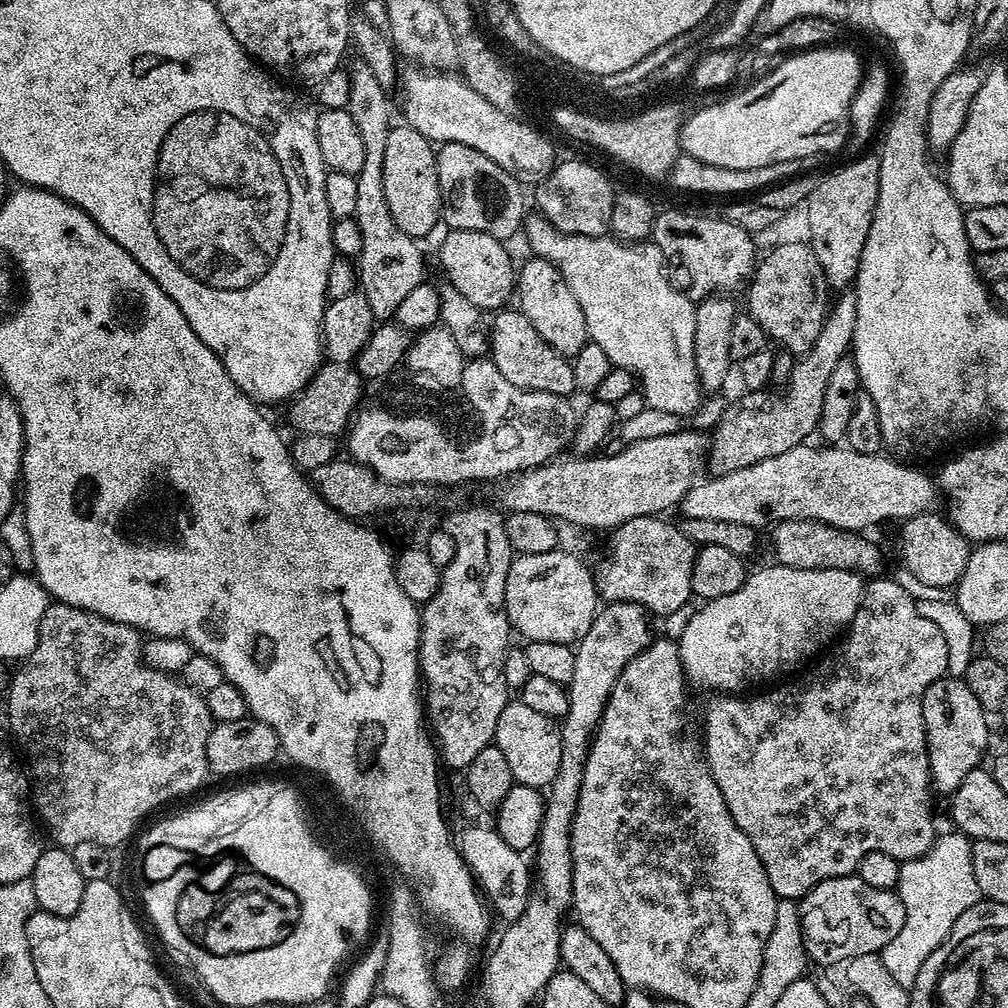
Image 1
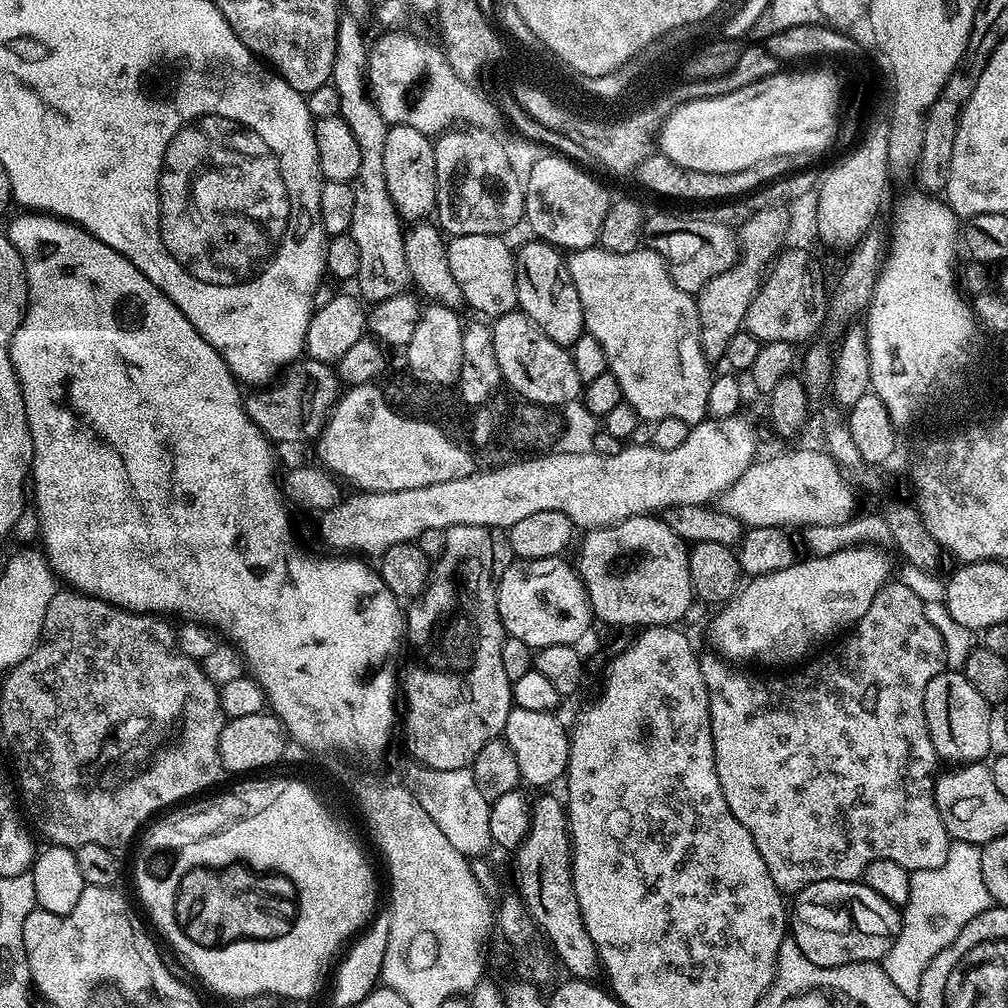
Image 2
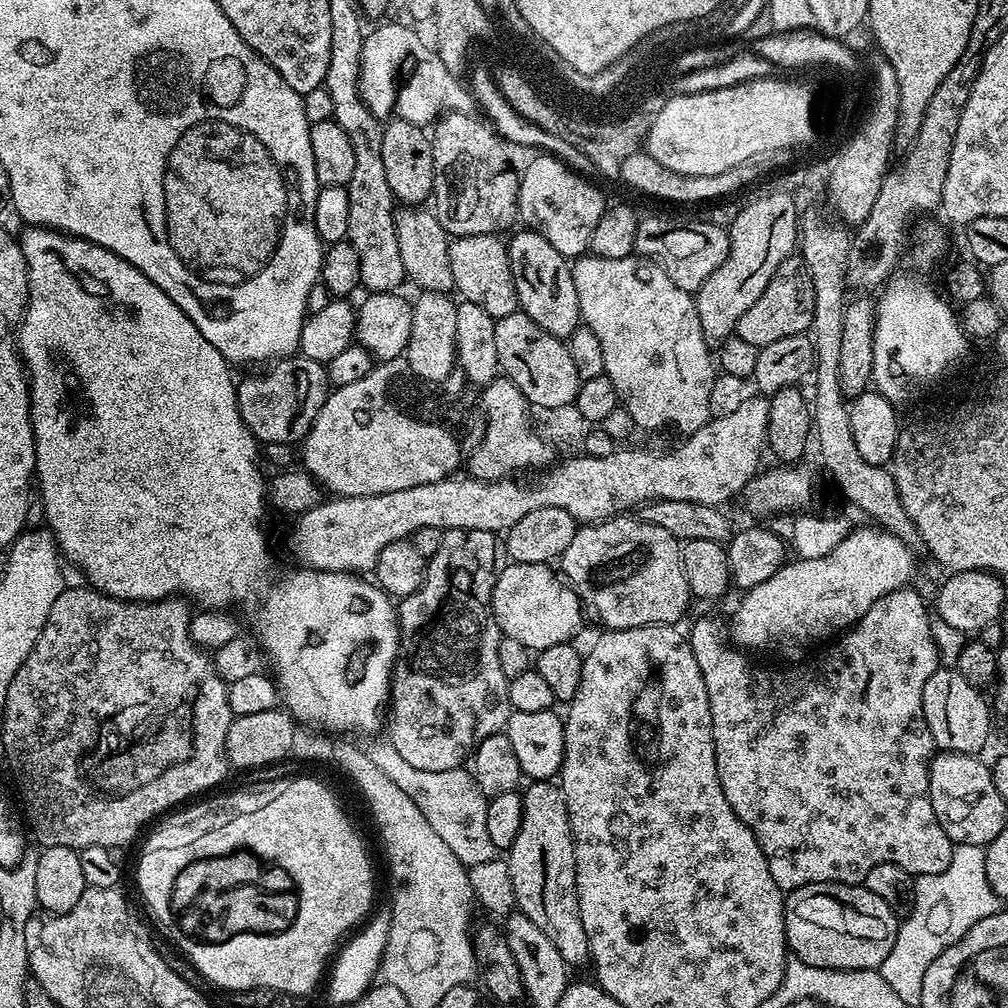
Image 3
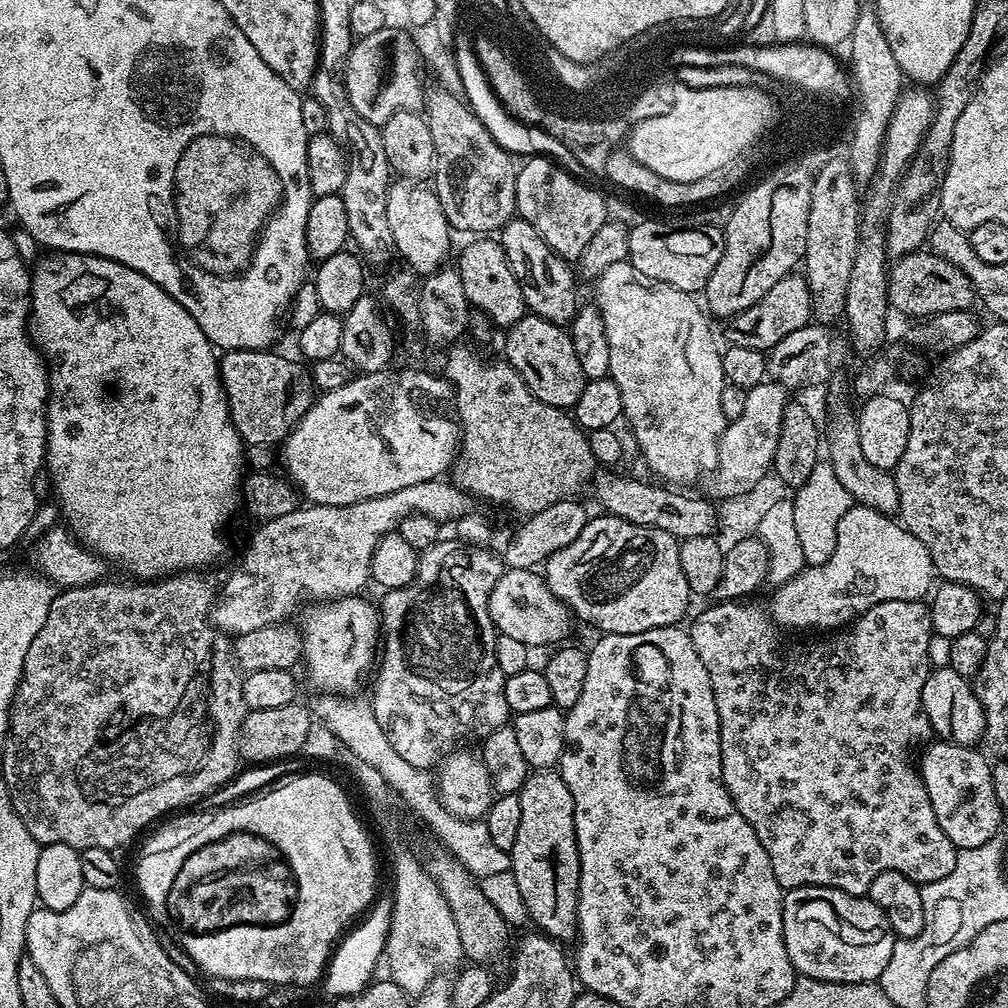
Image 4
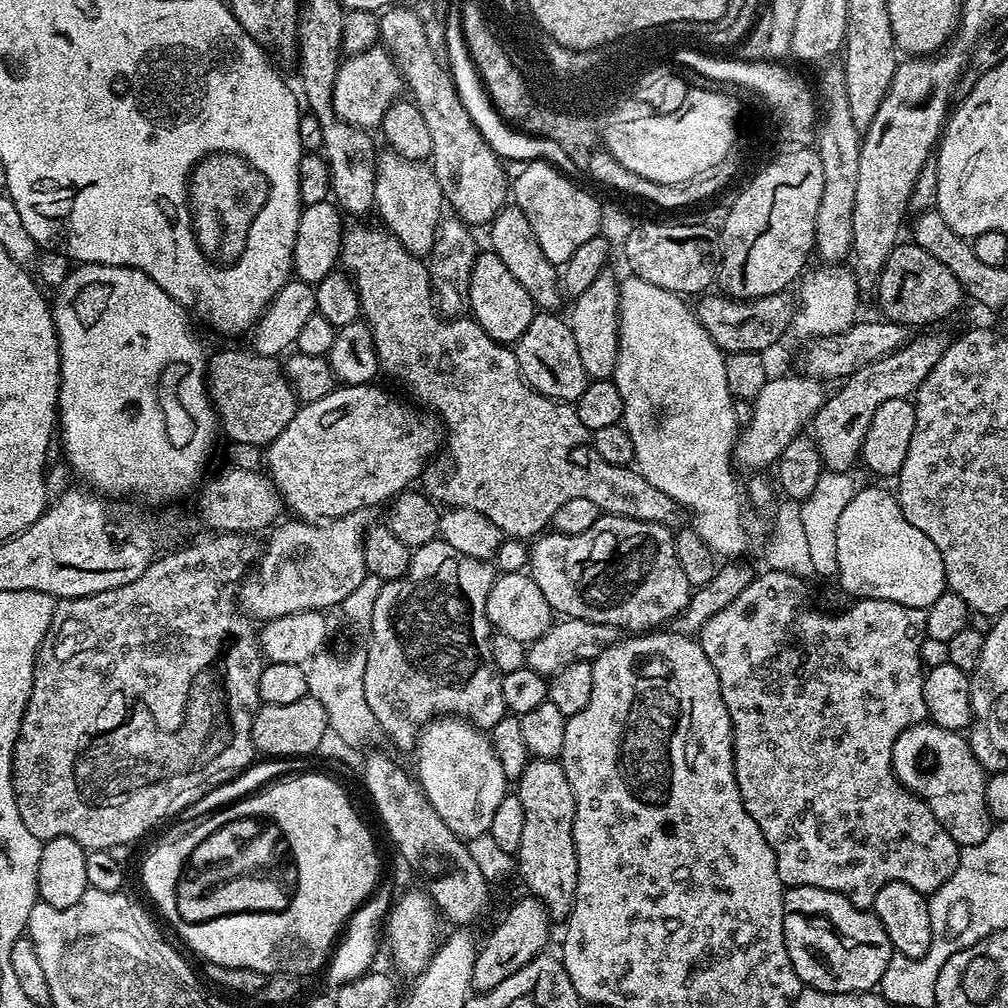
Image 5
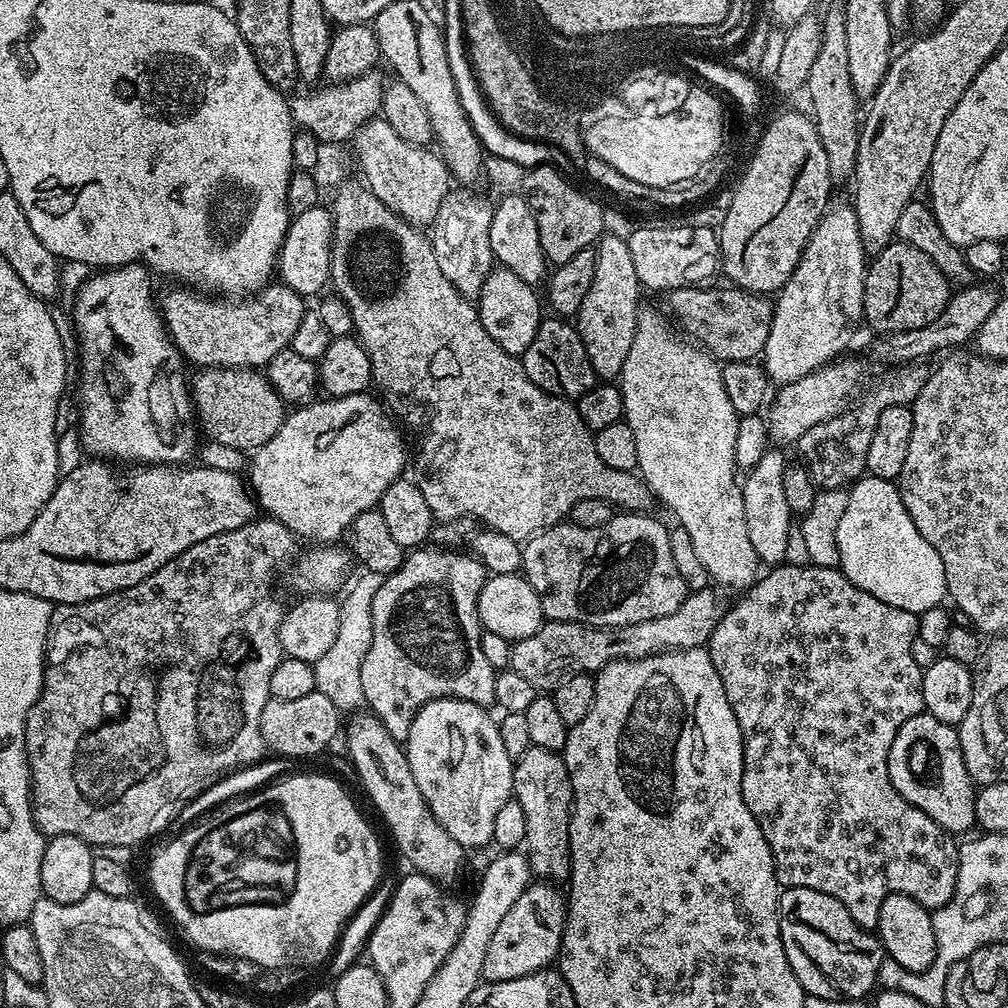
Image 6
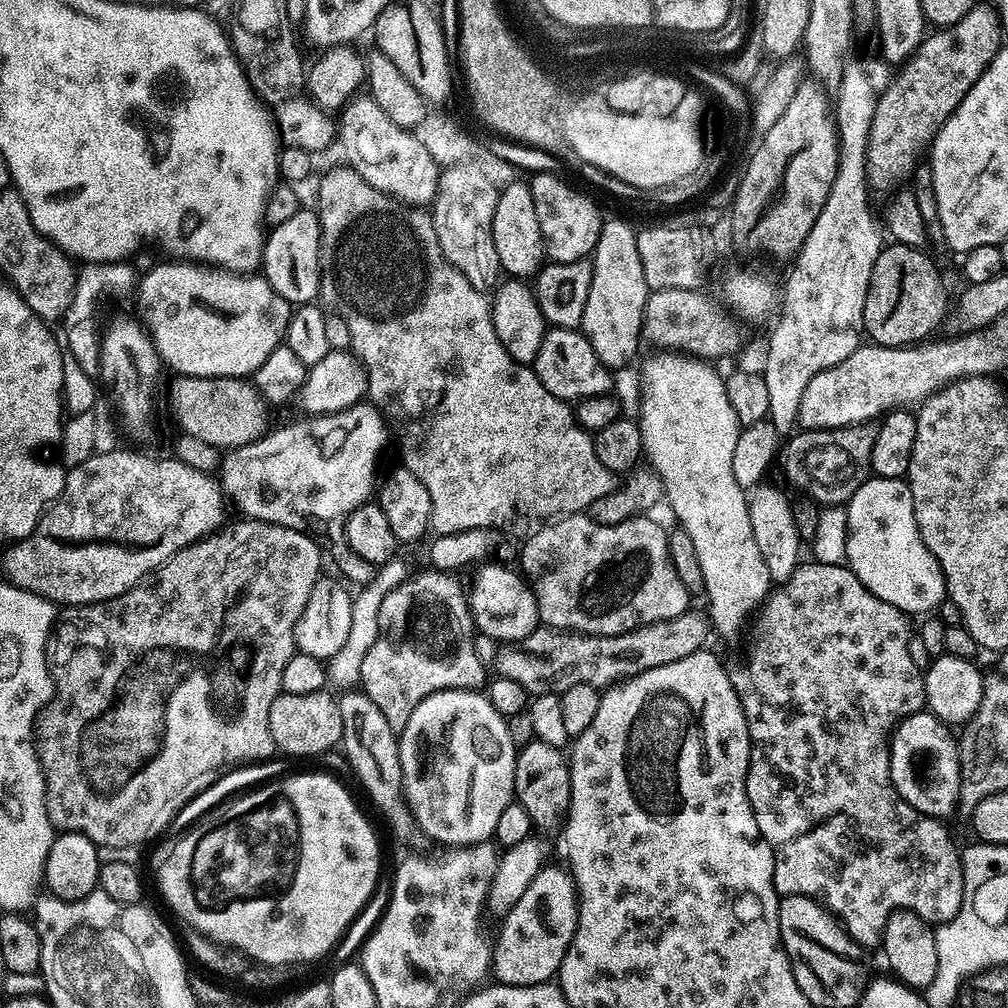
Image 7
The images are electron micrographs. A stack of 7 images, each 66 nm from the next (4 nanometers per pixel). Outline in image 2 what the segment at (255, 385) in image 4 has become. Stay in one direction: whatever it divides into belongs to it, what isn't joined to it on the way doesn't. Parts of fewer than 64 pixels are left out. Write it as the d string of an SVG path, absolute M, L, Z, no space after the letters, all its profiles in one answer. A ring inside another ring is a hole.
M311 358L291 365L271 386L261 387L245 399L248 416L261 428L269 441L315 441L323 432L337 400L342 395L340 377L335 367Z

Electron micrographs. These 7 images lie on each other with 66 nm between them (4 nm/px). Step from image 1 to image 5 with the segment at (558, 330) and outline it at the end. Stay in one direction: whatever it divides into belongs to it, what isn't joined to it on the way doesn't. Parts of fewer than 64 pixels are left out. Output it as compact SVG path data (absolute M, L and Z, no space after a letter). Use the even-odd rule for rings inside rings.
M505 206L497 216L492 219L487 229L490 250L502 258L502 262L510 269L510 274L522 282L526 294L535 302L537 309L556 310L562 297L562 276L557 265L542 254L542 246L538 246L538 238L534 238L534 230L530 230L530 222L526 222L526 214L515 206Z

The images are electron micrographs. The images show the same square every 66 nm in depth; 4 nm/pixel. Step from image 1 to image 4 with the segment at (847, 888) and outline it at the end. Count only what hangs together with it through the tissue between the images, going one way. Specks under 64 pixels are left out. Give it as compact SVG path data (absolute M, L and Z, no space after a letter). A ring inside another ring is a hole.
M790 888L782 906L786 954L800 976L835 984L879 981L898 939L884 911L867 896L846 894L837 888Z

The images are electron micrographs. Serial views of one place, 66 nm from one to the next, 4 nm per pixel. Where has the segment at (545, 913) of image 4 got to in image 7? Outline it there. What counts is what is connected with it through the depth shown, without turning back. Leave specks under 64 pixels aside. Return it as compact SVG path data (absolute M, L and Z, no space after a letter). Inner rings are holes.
M533 739L516 753L514 770L515 799L530 814L533 829L552 832L561 827L570 806L570 770L567 755L546 742Z

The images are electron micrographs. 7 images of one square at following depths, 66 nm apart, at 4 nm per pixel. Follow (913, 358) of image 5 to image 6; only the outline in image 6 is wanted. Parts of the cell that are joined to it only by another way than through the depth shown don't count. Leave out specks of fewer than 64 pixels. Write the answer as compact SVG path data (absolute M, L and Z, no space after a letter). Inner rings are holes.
M910 363L893 367L864 397L861 395L855 403L834 418L818 422L818 426L810 426L810 430L806 430L806 434L796 440L795 451L800 451L799 459L808 469L815 485L821 489L847 489L865 475L866 454L870 451L871 440L874 439L874 426L878 426L878 417L891 404L908 406L918 398L922 386L926 386L929 374L927 367L920 367L924 366Z

